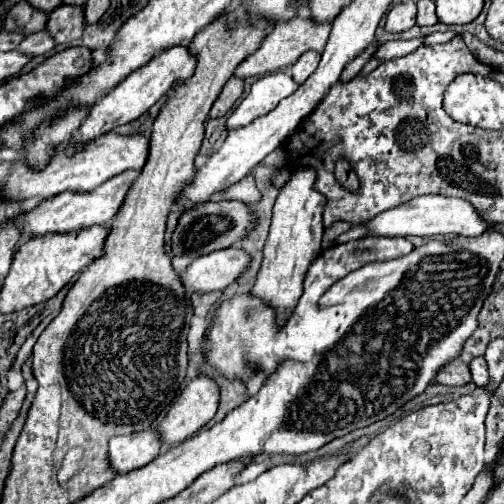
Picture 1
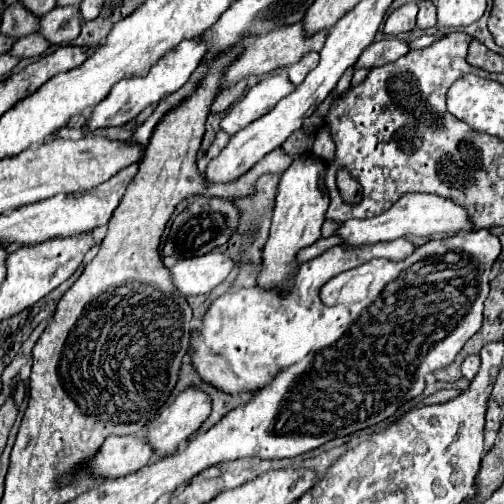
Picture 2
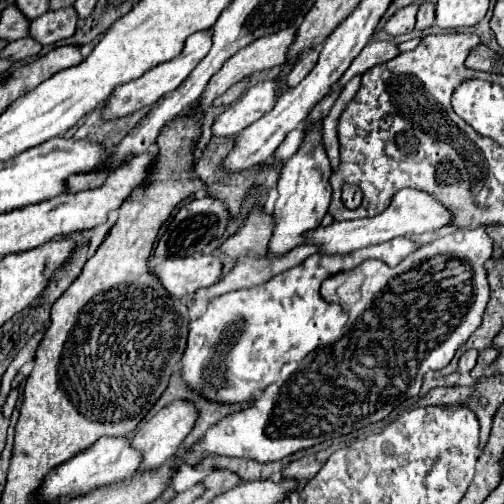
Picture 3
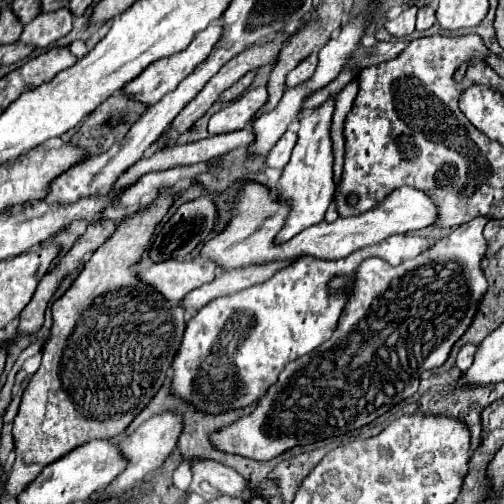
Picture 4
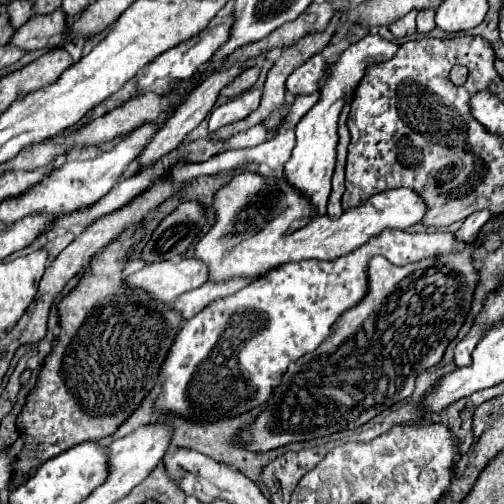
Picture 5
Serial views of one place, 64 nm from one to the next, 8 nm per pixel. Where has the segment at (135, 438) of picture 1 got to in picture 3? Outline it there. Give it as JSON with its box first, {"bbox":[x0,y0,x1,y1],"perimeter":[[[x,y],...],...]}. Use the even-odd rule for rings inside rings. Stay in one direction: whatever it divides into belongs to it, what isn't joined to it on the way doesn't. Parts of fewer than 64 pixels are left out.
{"bbox":[38,438,142,502],"perimeter":[[[100,438],[94,446],[90,446],[88,450],[76,454],[74,458],[70,458],[68,462],[60,464],[58,468],[54,468],[42,482],[42,488],[38,490],[38,498],[42,502],[50,502],[50,500],[70,500],[70,498],[76,498],[76,496],[82,496],[82,494],[88,494],[90,490],[94,488],[104,488],[104,486],[110,486],[110,484],[116,484],[124,478],[132,478],[136,474],[136,470],[140,468],[140,462],[142,462],[142,454],[132,448],[130,444],[130,438]]]}

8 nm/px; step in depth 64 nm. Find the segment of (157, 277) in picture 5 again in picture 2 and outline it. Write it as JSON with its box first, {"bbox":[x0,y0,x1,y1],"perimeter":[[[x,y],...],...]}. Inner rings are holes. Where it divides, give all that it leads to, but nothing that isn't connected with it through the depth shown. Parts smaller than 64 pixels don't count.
{"bbox":[170,250,234,296],"perimeter":[[[214,250],[204,256],[180,260],[176,266],[170,268],[170,274],[176,288],[184,296],[196,296],[208,294],[218,284],[222,284],[232,272],[232,268],[234,260],[226,252]]]}

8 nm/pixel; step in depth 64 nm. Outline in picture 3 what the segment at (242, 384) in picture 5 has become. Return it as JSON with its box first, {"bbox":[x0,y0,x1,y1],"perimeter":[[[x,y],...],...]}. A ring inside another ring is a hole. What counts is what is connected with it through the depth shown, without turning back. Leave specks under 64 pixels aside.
{"bbox":[182,238,416,404],"perimeter":[[[394,238],[384,244],[360,248],[348,256],[314,254],[260,286],[212,298],[208,310],[190,322],[188,346],[182,356],[184,382],[196,392],[228,404],[258,396],[276,380],[284,364],[302,360],[308,352],[332,344],[344,332],[344,310],[338,304],[324,302],[320,296],[320,284],[326,278],[352,270],[370,258],[396,266],[416,248],[410,238]]]}

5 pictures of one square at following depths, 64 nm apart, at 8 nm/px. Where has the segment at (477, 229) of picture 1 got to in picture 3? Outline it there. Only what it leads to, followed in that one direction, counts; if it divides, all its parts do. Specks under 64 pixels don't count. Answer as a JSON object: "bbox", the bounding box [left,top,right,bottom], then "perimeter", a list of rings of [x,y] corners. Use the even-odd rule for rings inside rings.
{"bbox":[306,188,452,254],"perimeter":[[[404,188],[392,198],[390,206],[382,214],[378,214],[374,218],[334,222],[328,228],[316,228],[316,230],[308,232],[306,242],[320,244],[320,252],[348,254],[352,250],[374,246],[374,244],[380,244],[380,242],[386,242],[386,240],[392,240],[392,238],[398,238],[398,236],[424,234],[424,232],[430,232],[430,230],[440,230],[448,224],[452,224],[452,214],[434,196],[430,196],[426,192],[420,192],[420,190]]]}

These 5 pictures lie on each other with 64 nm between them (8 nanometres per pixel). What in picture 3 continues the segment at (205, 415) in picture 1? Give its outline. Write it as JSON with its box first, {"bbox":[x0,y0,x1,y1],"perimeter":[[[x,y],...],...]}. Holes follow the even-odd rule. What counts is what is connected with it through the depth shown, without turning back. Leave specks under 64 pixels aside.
{"bbox":[132,400,198,472],"perimeter":[[[174,400],[174,402],[170,402],[166,408],[162,408],[156,416],[152,416],[150,420],[146,420],[146,422],[136,430],[136,434],[134,434],[134,438],[132,438],[132,446],[138,448],[138,450],[144,454],[142,468],[140,468],[138,472],[142,472],[142,470],[146,470],[146,468],[158,468],[158,466],[164,464],[168,458],[172,458],[172,456],[176,454],[176,450],[180,448],[180,444],[184,442],[184,438],[186,438],[186,436],[190,434],[190,430],[194,428],[196,420],[198,420],[198,408],[196,408],[194,402],[190,402],[190,400]]]}

